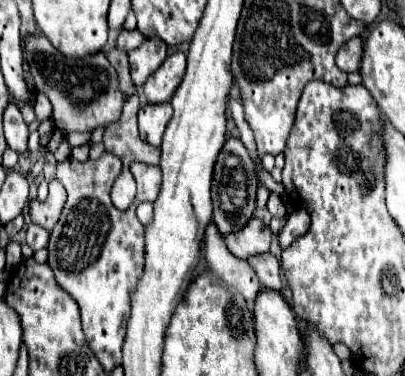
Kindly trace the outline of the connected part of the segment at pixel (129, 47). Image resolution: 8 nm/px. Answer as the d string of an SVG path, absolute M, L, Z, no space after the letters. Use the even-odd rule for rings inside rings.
M122 29L120 35L118 35L118 39L116 39L116 49L124 51L124 53L130 53L130 51L138 49L142 45L142 41L144 41L144 37L138 31L126 31L126 29Z

